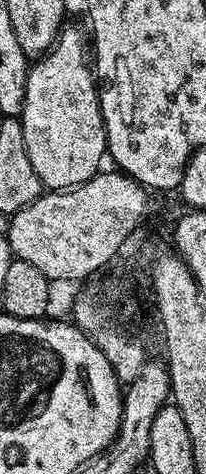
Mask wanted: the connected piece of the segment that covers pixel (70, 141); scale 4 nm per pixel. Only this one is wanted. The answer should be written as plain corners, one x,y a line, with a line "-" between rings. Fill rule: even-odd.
70,24
63,25
58,31
58,40
49,53
37,59
26,72
24,108
20,115
24,128
24,148
28,148
28,160
32,160
36,176
40,176
43,187
50,192
70,190
84,184
103,169
102,158
104,162
108,154
104,109
98,103
98,90
94,87
94,74
90,71
88,38
83,34

